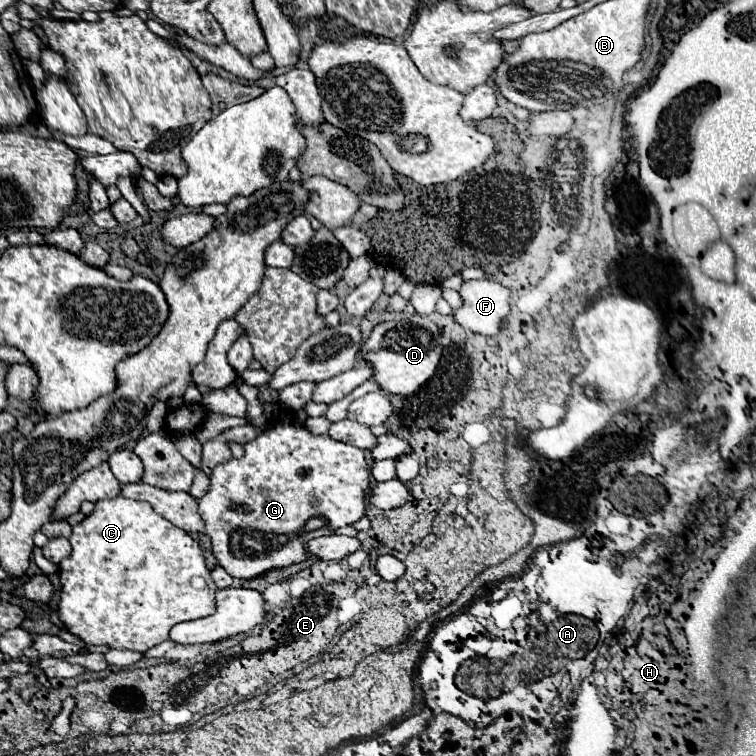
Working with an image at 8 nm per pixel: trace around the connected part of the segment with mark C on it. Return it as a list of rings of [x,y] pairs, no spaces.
[[[116,496],[94,504],[94,512],[74,526],[70,556],[60,562],[60,608],[58,616],[64,626],[80,636],[86,644],[108,644],[110,648],[150,650],[164,642],[172,626],[210,616],[216,610],[216,584],[206,568],[204,554],[190,534],[176,528],[172,522],[154,512],[144,500]]]

